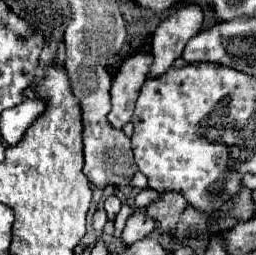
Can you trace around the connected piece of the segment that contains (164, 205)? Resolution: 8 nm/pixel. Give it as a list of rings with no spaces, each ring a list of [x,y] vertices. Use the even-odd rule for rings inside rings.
[[[168,192],[160,202],[154,202],[150,206],[146,206],[148,214],[158,218],[160,228],[166,230],[166,232],[170,232],[176,226],[176,222],[180,218],[180,214],[184,212],[184,208],[186,208],[184,198],[178,192]]]

